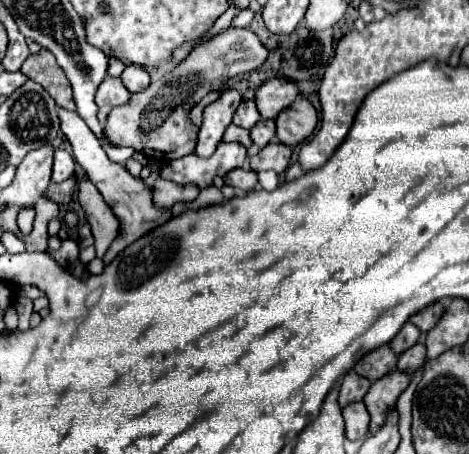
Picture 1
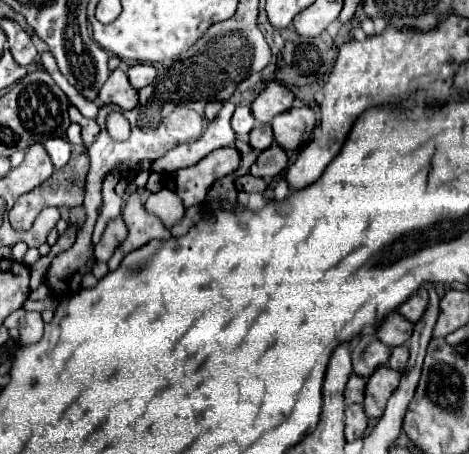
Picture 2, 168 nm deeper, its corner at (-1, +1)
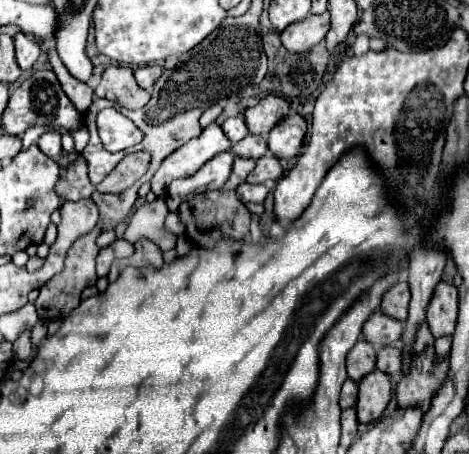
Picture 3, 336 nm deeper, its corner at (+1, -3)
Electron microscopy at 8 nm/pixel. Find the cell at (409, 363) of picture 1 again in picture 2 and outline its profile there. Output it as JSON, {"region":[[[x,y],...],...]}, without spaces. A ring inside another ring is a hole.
{"region":[[[400,345],[400,347],[394,347],[392,349],[392,357],[390,357],[390,361],[388,361],[388,365],[392,367],[392,369],[398,369],[398,371],[402,371],[404,367],[406,367],[406,361],[408,361],[408,347],[406,345]]]}

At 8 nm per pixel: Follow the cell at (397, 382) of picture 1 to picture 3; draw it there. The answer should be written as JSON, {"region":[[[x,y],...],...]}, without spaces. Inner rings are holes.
{"region":[[[378,369],[364,375],[358,383],[358,401],[356,413],[360,423],[376,423],[382,415],[392,397],[392,383],[390,377]]]}

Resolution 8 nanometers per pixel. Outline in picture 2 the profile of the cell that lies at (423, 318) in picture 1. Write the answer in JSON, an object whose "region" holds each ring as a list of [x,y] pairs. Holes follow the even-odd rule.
{"region":[[[420,289],[414,297],[410,297],[406,303],[402,303],[398,307],[398,313],[404,315],[408,321],[418,323],[426,311],[426,305],[428,305],[428,291]]]}

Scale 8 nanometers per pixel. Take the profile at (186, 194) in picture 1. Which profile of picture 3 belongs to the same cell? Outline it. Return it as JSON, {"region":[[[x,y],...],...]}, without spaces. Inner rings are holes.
{"region":[[[158,197],[152,203],[144,203],[132,215],[124,239],[128,243],[136,243],[138,239],[150,239],[152,243],[160,245],[162,253],[170,251],[176,245],[176,237],[164,231],[164,217],[168,215],[168,207],[164,197]]]}

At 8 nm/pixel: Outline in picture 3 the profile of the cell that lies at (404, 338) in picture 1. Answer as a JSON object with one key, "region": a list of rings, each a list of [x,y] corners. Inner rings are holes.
{"region":[[[376,311],[370,315],[370,319],[362,327],[362,335],[368,343],[374,347],[384,347],[384,345],[398,345],[402,337],[402,323]]]}

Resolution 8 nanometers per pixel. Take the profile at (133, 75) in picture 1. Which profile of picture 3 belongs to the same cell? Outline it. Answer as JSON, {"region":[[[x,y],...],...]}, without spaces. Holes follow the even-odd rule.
{"region":[[[148,65],[148,67],[136,67],[136,69],[134,69],[136,81],[138,81],[146,91],[152,89],[152,85],[156,83],[156,79],[158,79],[160,75],[162,75],[162,67],[158,67],[158,65]]]}

